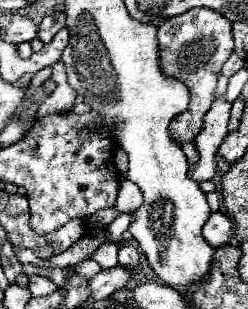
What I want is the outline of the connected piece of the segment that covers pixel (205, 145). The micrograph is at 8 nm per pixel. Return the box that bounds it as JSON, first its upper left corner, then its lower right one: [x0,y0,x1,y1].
[187,96,231,182]

